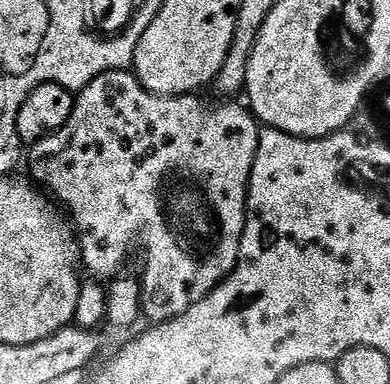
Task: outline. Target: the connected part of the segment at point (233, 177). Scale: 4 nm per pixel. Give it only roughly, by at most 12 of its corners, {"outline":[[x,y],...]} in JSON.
{"outline":[[77,92],[28,151],[80,263],[142,246],[142,315],[192,309],[238,264],[259,120]]}

